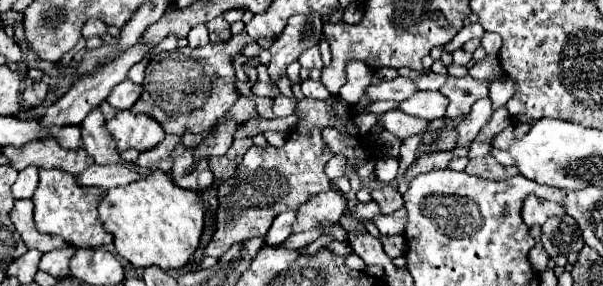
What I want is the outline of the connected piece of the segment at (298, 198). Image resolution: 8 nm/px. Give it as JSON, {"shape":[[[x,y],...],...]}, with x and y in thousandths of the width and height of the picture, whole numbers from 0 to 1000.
{"shape":[[[547,339],[544,353],[501,346],[494,353],[494,437],[474,486],[471,514],[415,514],[405,542],[398,584],[391,591],[385,626],[362,633],[362,696],[365,724],[358,745],[358,815],[342,864],[342,892],[368,899],[388,850],[401,850],[418,829],[438,829],[458,752],[468,738],[494,731],[514,682],[547,668],[547,626],[537,605],[537,577],[557,542],[537,493],[534,451],[557,444],[567,472],[574,472],[577,423],[554,388],[554,360],[561,339]]]}

